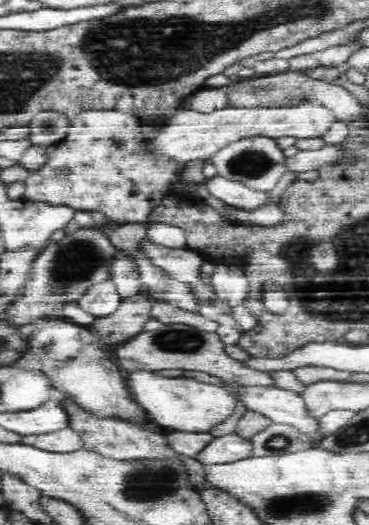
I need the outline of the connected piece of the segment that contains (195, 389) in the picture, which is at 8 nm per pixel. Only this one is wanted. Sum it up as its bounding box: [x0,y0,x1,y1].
[126,371,236,432]

